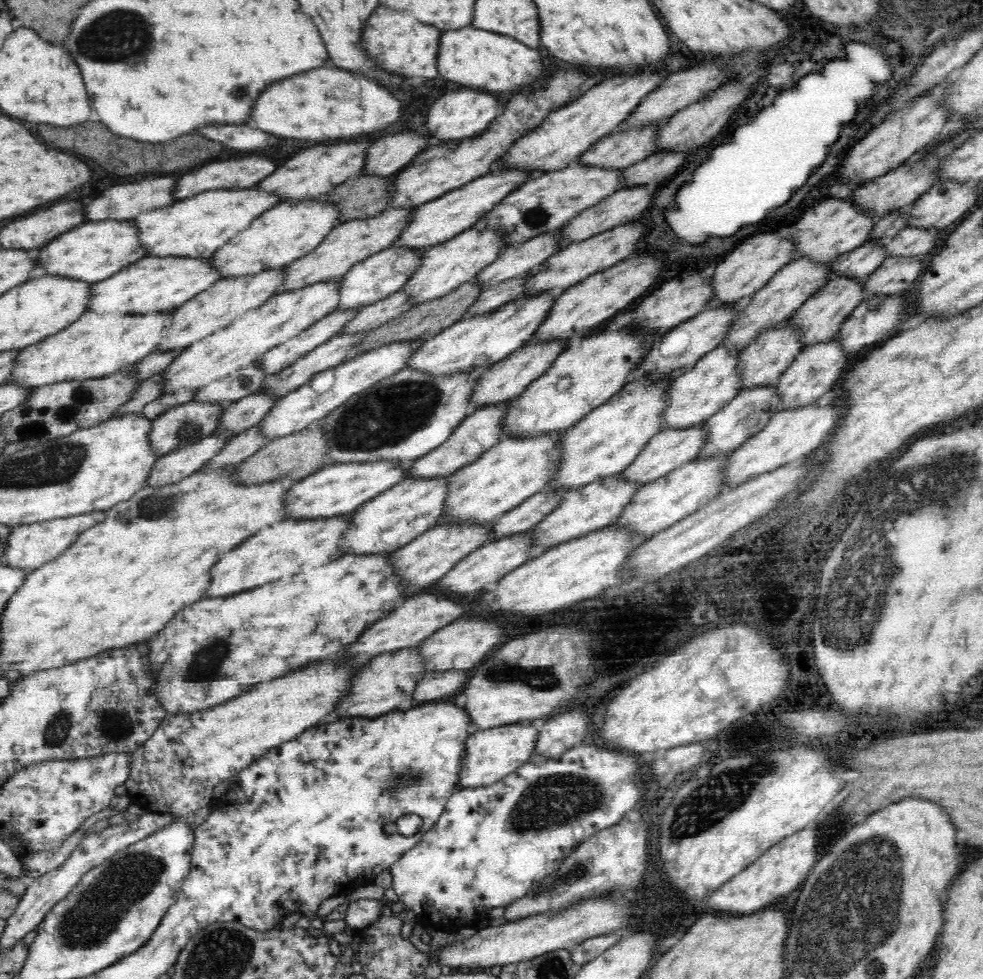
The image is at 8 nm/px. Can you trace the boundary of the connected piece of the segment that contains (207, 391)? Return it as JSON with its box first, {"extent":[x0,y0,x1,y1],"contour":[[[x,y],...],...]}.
{"extent":[189,361,266,409],"contour":[[[258,361],[212,382],[212,384],[189,396],[190,401],[218,405],[218,407],[225,409],[241,398],[254,394],[266,375],[256,367],[256,364]]]}

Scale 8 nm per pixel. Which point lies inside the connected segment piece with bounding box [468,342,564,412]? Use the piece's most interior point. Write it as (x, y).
(505, 380)

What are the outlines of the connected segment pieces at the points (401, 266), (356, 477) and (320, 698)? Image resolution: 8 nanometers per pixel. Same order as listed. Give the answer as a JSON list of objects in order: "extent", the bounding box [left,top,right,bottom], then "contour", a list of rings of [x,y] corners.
[{"extent":[328,246,420,314],"contour":[[[388,246],[382,252],[355,264],[338,282],[339,288],[336,294],[338,300],[328,314],[334,311],[342,313],[356,311],[400,291],[402,286],[409,282],[410,274],[414,274],[414,270],[418,268],[418,262],[420,262],[420,251]]]},{"extent":[282,462,407,521],"contour":[[[386,462],[366,464],[326,464],[316,473],[291,486],[282,496],[284,518],[292,521],[319,521],[329,518],[348,517],[369,499],[376,498],[403,478],[407,465]]]},{"extent":[125,659,355,817],"contour":[[[326,659],[308,668],[293,671],[284,678],[258,684],[250,692],[212,708],[165,716],[155,733],[129,756],[128,778],[125,782],[127,795],[133,804],[146,812],[174,813],[186,817],[200,808],[206,808],[215,802],[212,790],[219,782],[230,780],[269,748],[294,740],[304,730],[324,719],[345,694],[343,691],[349,686],[348,678],[355,671],[354,667],[345,666],[343,662]]]}]

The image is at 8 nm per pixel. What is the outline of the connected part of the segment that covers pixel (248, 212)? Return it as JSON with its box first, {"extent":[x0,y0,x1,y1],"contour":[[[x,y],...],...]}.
{"extent":[134,190,277,259],"contour":[[[214,190],[134,218],[144,257],[208,259],[232,236],[246,230],[258,214],[277,205],[270,194],[250,190]]]}

